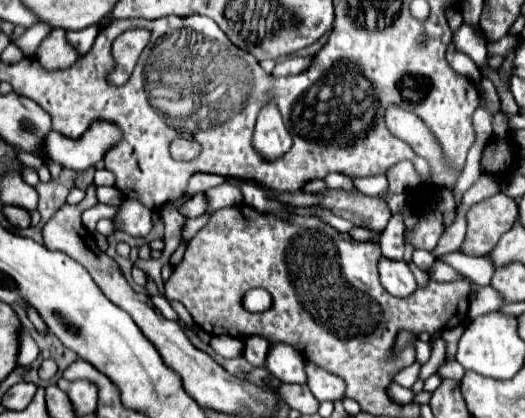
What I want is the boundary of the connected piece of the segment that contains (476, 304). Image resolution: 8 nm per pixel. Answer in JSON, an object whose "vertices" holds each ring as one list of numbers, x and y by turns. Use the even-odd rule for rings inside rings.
{"vertices":[[471,281,471,288,477,292,477,297,470,300,469,303,468,317,470,319,494,310,500,310,505,305,500,294,492,286,480,287]]}

